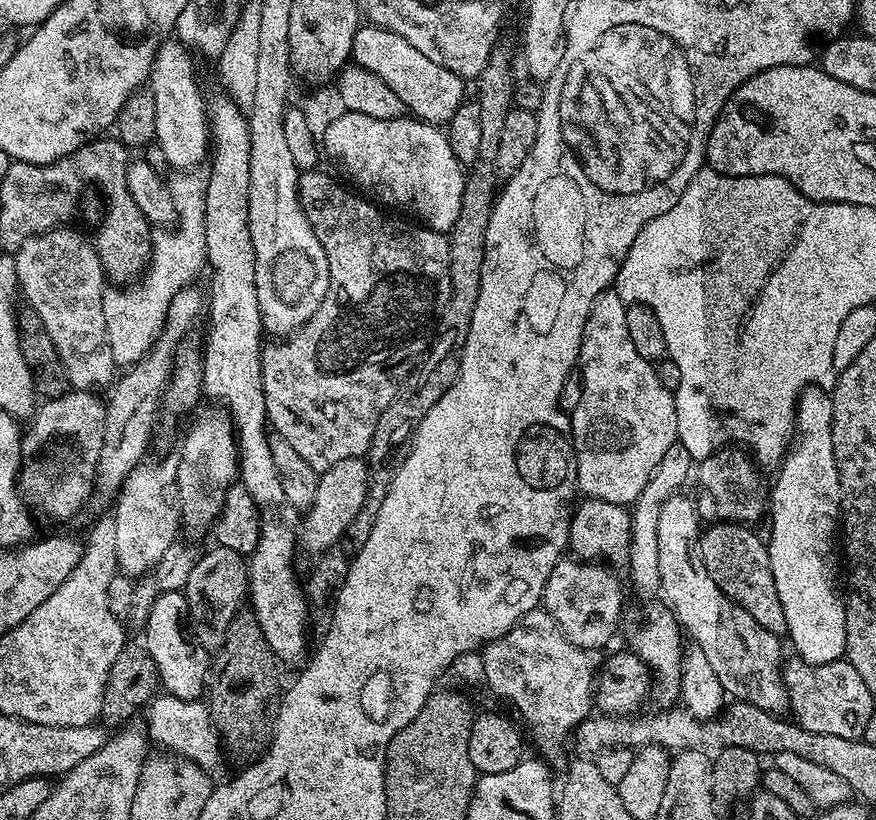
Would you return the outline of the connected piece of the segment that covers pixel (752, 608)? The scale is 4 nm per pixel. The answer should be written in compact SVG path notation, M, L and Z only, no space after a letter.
M712 522L701 531L700 549L702 562L706 562L706 574L758 626L770 630L774 635L783 637L787 633L786 614L774 586L774 574L768 564L768 549L763 539L752 533L751 527L731 522Z

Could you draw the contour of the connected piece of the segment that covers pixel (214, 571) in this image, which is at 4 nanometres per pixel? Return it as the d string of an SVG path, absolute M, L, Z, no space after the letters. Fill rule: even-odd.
M212 546L205 556L203 554L197 559L182 591L188 603L188 618L196 639L209 654L219 652L228 627L246 604L248 566L245 557L229 548Z

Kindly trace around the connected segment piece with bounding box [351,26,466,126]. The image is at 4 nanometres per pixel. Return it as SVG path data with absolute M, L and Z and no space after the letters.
M361 26L354 34L351 59L359 67L378 74L378 78L382 78L382 82L386 82L386 86L398 94L405 109L415 119L425 120L427 124L447 125L448 120L454 118L458 106L466 103L466 81L462 77L454 74L454 70L446 70L446 66L438 66L438 62L430 62L430 58L414 50L406 38L387 32L384 28Z

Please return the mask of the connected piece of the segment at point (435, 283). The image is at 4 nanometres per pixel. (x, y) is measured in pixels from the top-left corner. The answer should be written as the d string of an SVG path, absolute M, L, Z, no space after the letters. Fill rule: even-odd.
M301 171L300 205L318 238L318 242L322 242L322 246L326 250L326 258L330 266L330 286L326 298L322 298L322 306L318 306L315 314L297 332L293 332L283 342L265 343L260 353L262 390L266 398L266 414L268 415L271 431L279 439L290 442L290 446L294 446L295 452L317 474L330 470L330 466L342 462L342 458L363 457L367 453L370 442L374 438L374 430L378 426L378 418L382 414L382 410L386 410L386 406L390 406L393 398L400 393L401 384L416 371L424 353L428 351L430 341L434 336L434 325L437 323L438 313L450 294L450 266L448 265L450 262L450 246L448 245L447 235L436 232L419 222L413 222L411 219L408 219L409 221L395 220L394 217L387 216L384 213L387 211L383 207L377 206L371 199L357 194L351 187L348 188L343 188L334 177L327 176L324 172Z

